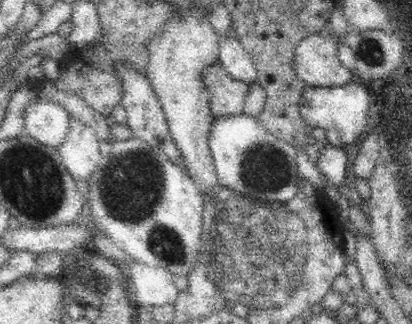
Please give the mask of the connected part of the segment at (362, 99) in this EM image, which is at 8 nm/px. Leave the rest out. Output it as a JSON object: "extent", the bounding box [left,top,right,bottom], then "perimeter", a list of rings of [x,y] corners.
{"extent":[301,84,370,148],"perimeter":[[[365,84],[338,85],[328,87],[308,87],[301,104],[301,115],[305,123],[312,128],[326,131],[326,139],[330,146],[344,148],[363,137],[362,133],[368,127],[368,111],[370,109],[370,95]]]}

